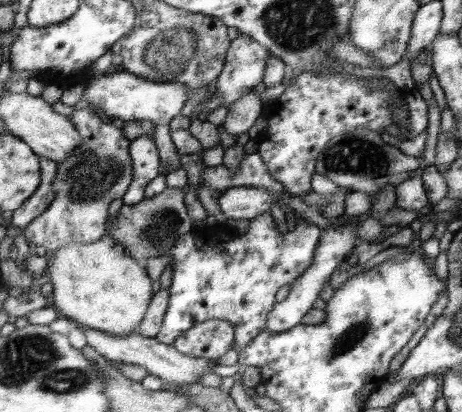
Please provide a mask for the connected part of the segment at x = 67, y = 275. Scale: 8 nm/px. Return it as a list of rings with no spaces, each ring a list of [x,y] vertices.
[[[108,235],[95,243],[66,244],[54,254],[52,264],[48,267],[49,282],[54,285],[50,296],[51,306],[59,313],[59,317],[75,321],[84,328],[104,331],[110,335],[128,335],[139,331],[147,316],[148,303],[153,299],[152,279],[148,277],[146,269],[134,261],[124,245],[116,243],[116,240]]]

